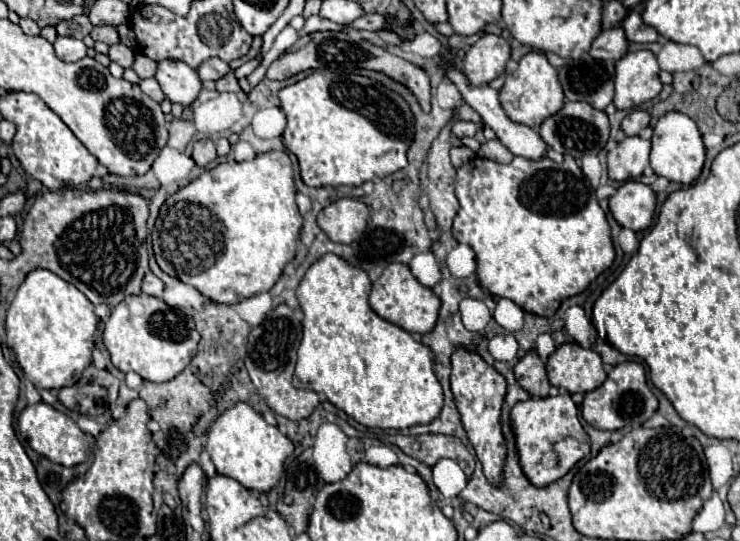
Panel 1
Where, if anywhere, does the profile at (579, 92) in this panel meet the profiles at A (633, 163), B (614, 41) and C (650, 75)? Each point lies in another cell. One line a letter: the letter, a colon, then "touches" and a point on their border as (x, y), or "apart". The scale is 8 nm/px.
A: apart
B: touches (599, 59)
C: touches (613, 81)

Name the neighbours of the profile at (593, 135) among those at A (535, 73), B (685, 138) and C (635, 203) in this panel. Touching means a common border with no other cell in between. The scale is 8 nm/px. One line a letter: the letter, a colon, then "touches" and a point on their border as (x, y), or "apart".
A: touches (551, 115)
B: apart
C: apart

